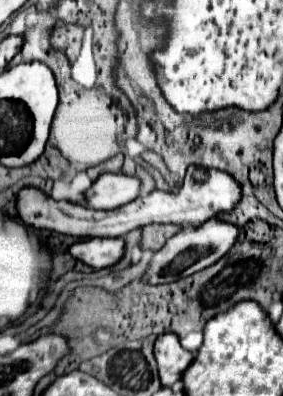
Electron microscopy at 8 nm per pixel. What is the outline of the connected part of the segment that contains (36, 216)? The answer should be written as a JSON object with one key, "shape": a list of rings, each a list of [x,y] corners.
{"shape":[[[188,171],[184,185],[176,193],[168,191],[152,191],[148,195],[140,195],[130,205],[124,205],[114,211],[96,211],[72,201],[54,201],[46,193],[26,187],[18,195],[18,213],[20,219],[36,229],[50,229],[62,235],[74,235],[74,237],[122,237],[132,229],[146,227],[150,223],[176,223],[176,225],[202,225],[206,219],[214,217],[220,211],[230,211],[240,201],[242,189],[230,177],[222,171],[208,171],[204,181],[196,181],[192,177],[192,171]]]}

